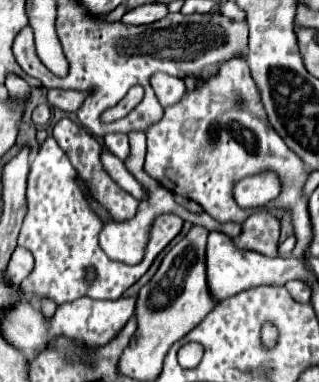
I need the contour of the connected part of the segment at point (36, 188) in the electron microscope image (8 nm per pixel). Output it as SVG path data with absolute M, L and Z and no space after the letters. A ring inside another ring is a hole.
M53 137L41 145L39 153L31 163L31 171L27 177L27 215L23 219L23 227L19 233L19 245L27 247L35 257L35 269L31 275L19 285L25 295L23 301L31 301L33 297L51 297L57 305L65 301L73 301L77 297L93 297L93 299L117 299L127 291L145 271L151 267L155 257L175 239L173 237L173 213L161 215L155 219L151 241L145 251L145 259L139 265L125 265L109 259L99 247L99 231L103 223L97 215L93 215L79 183L69 157L57 145ZM93 269L95 277L91 283L87 281L87 271Z

